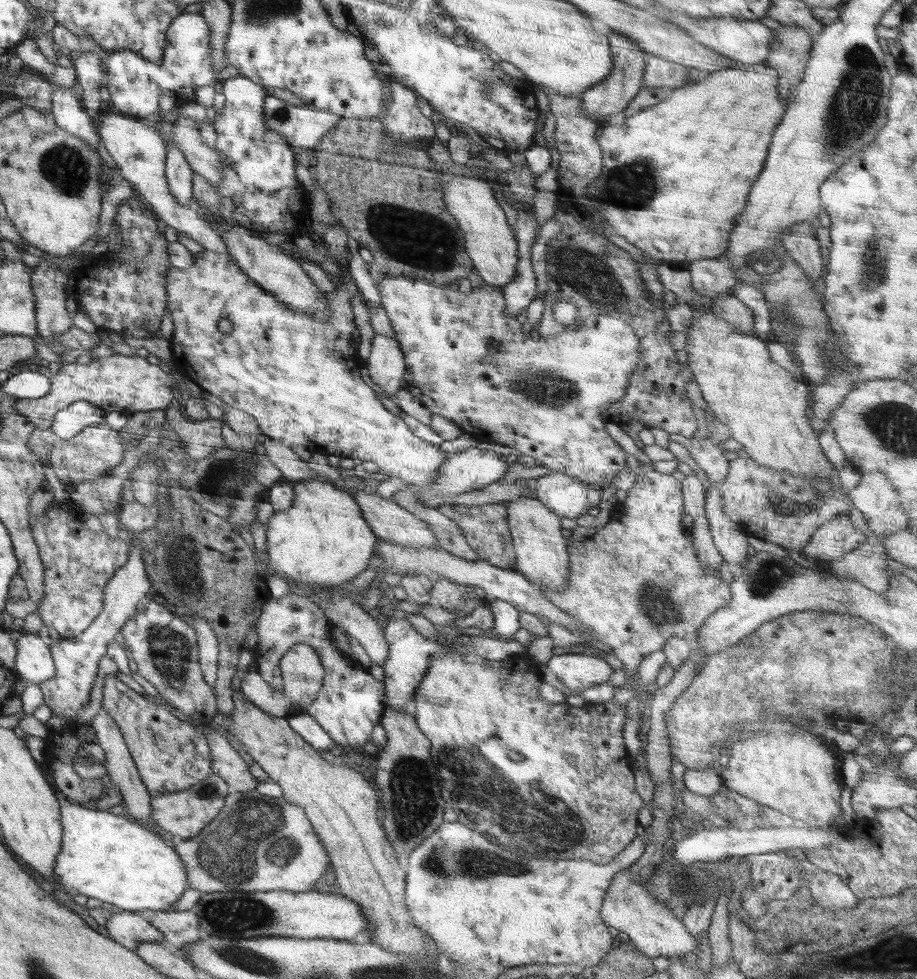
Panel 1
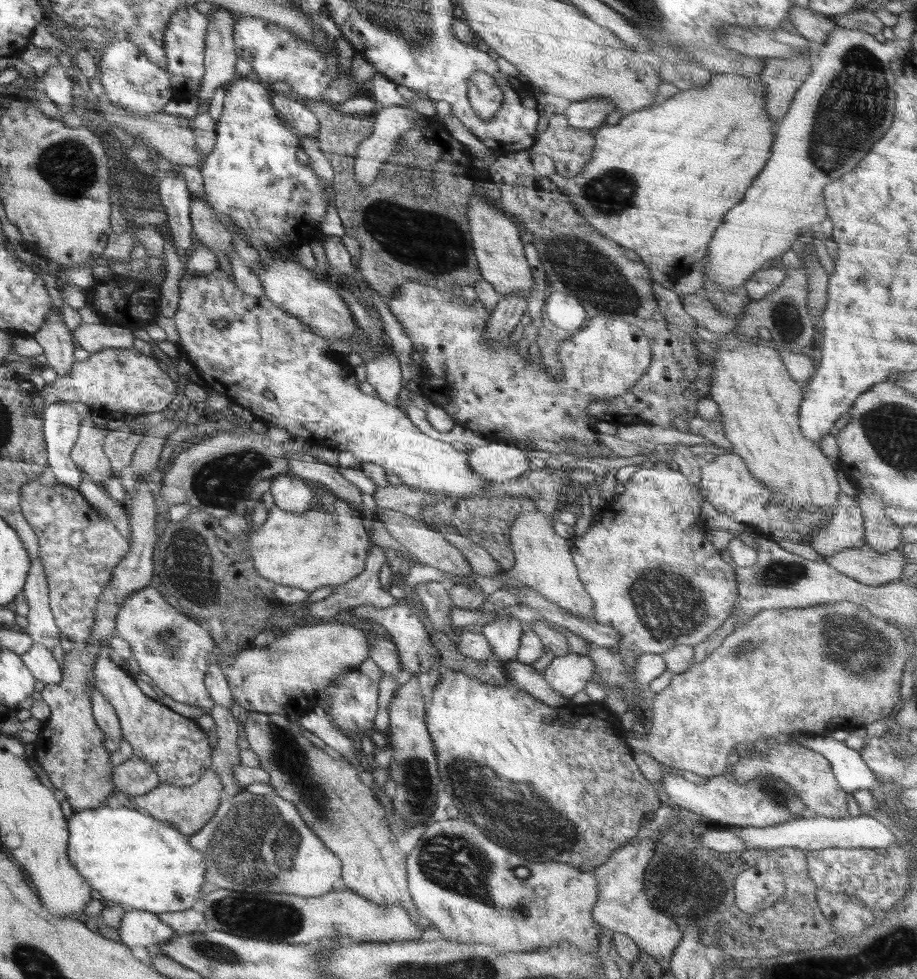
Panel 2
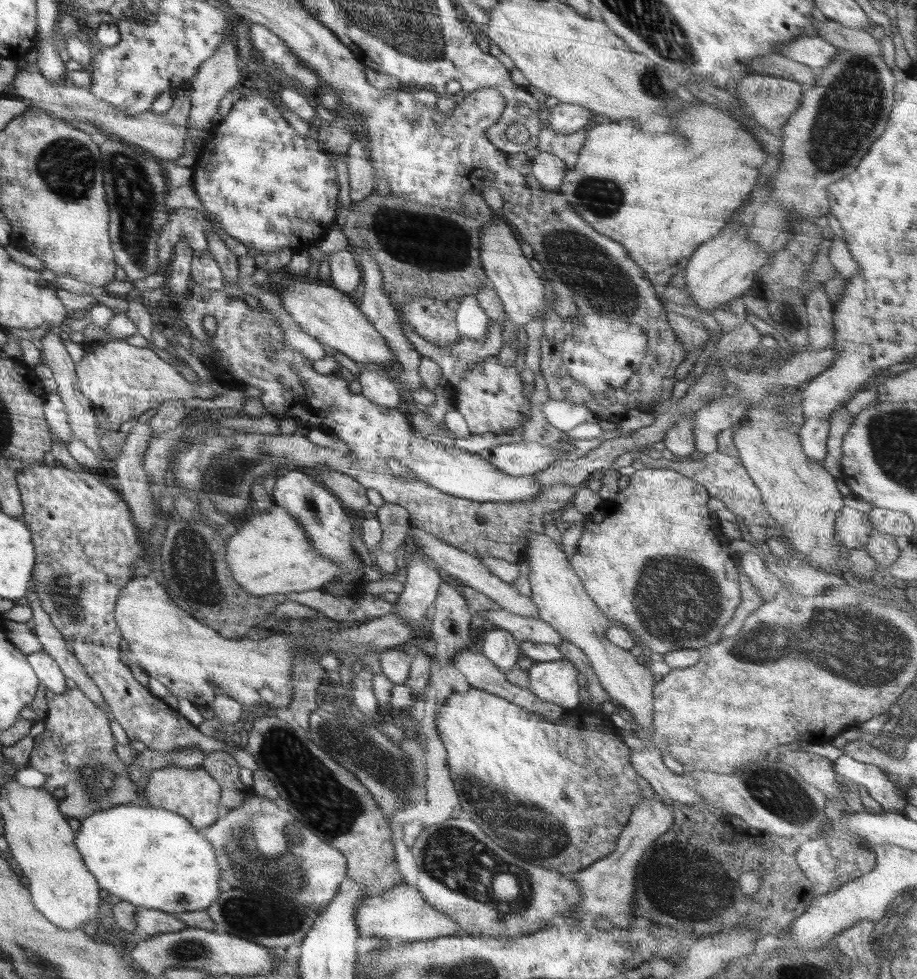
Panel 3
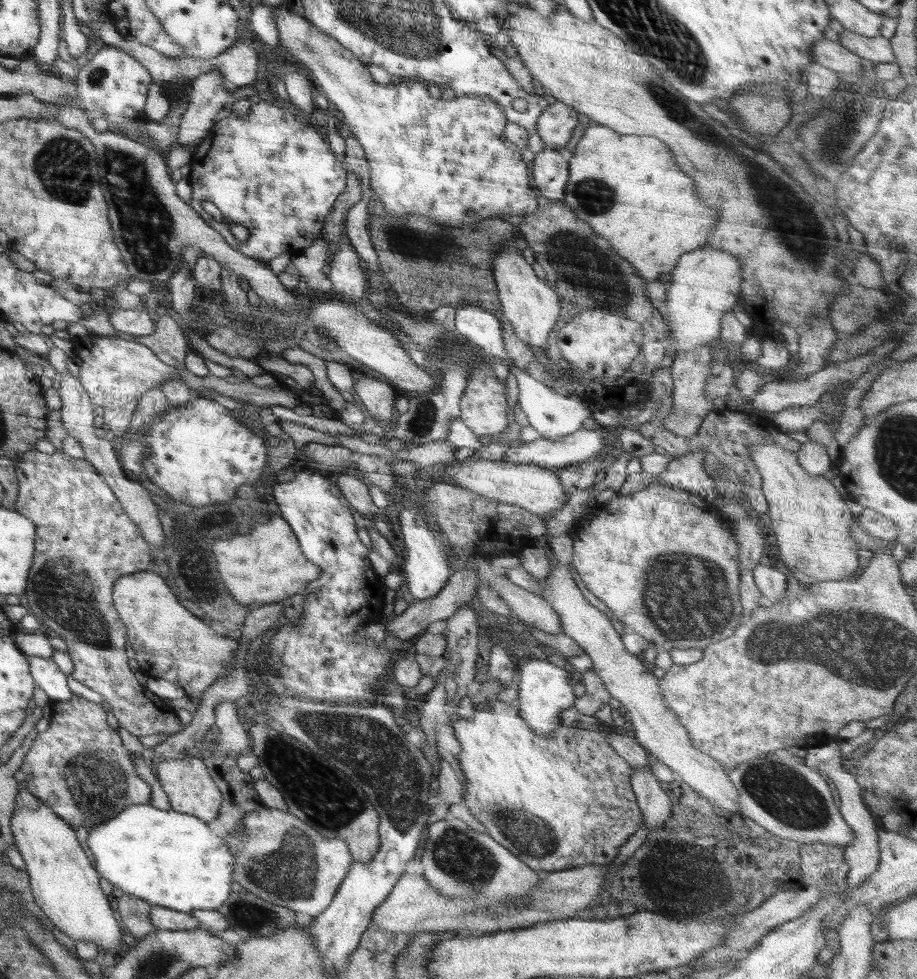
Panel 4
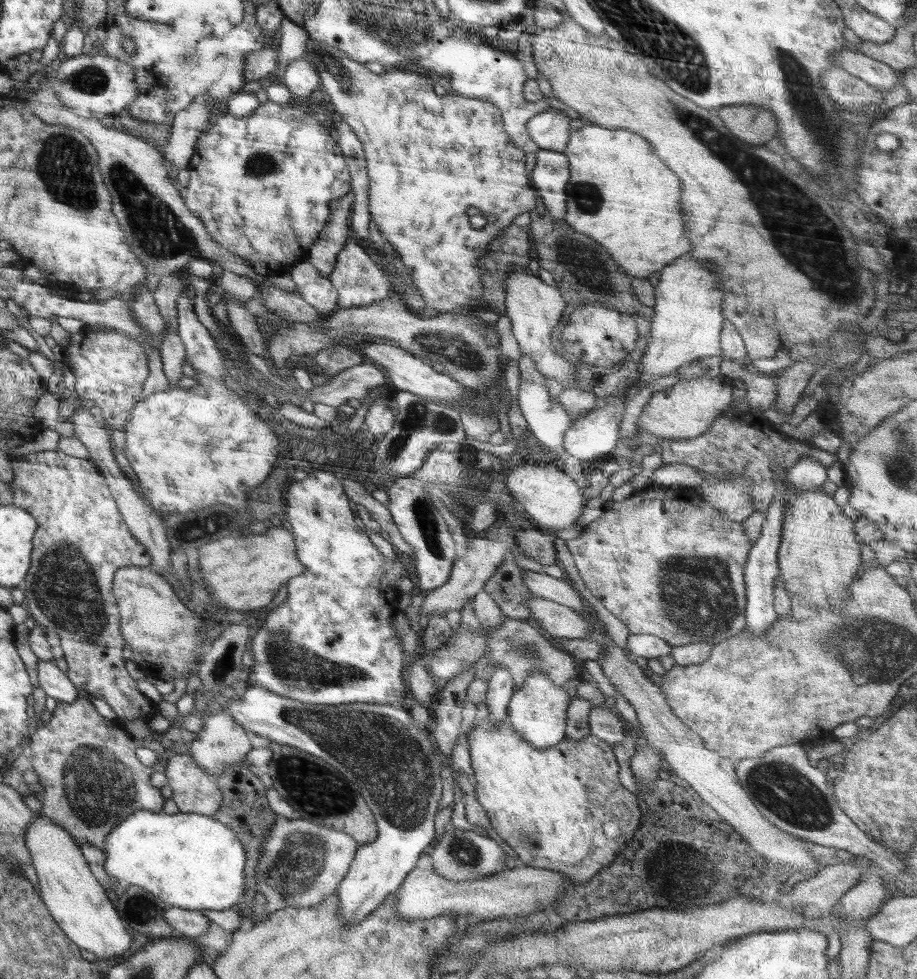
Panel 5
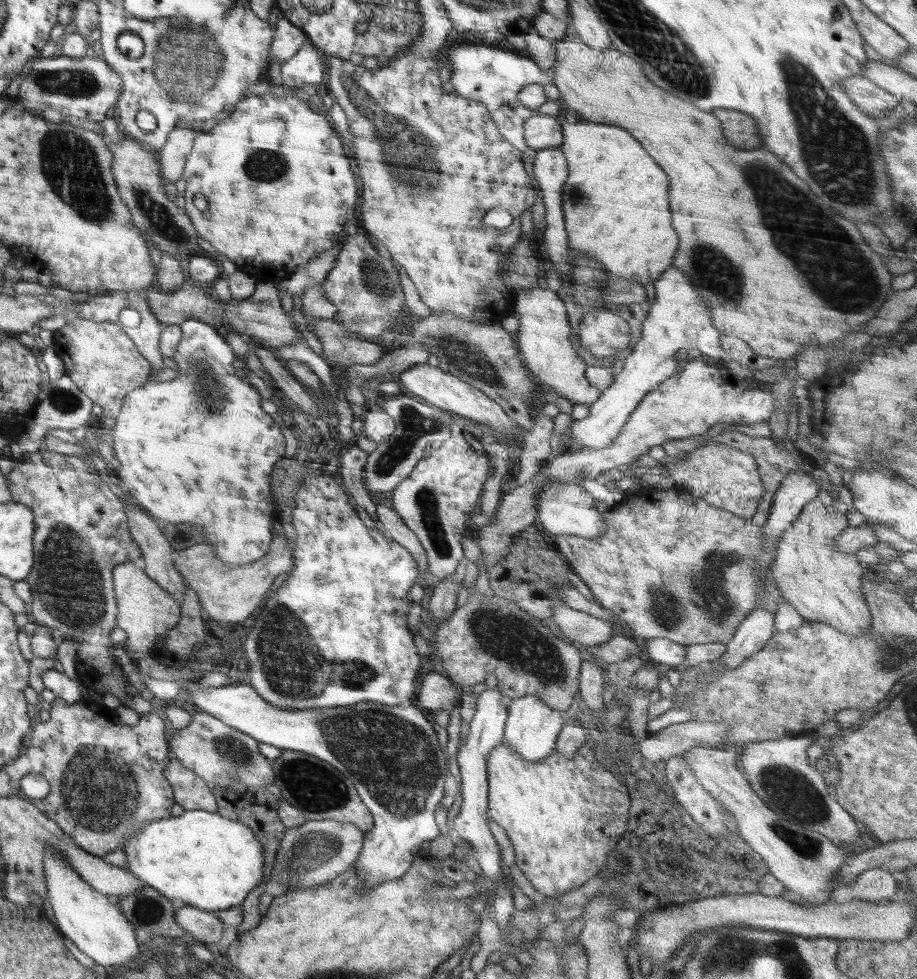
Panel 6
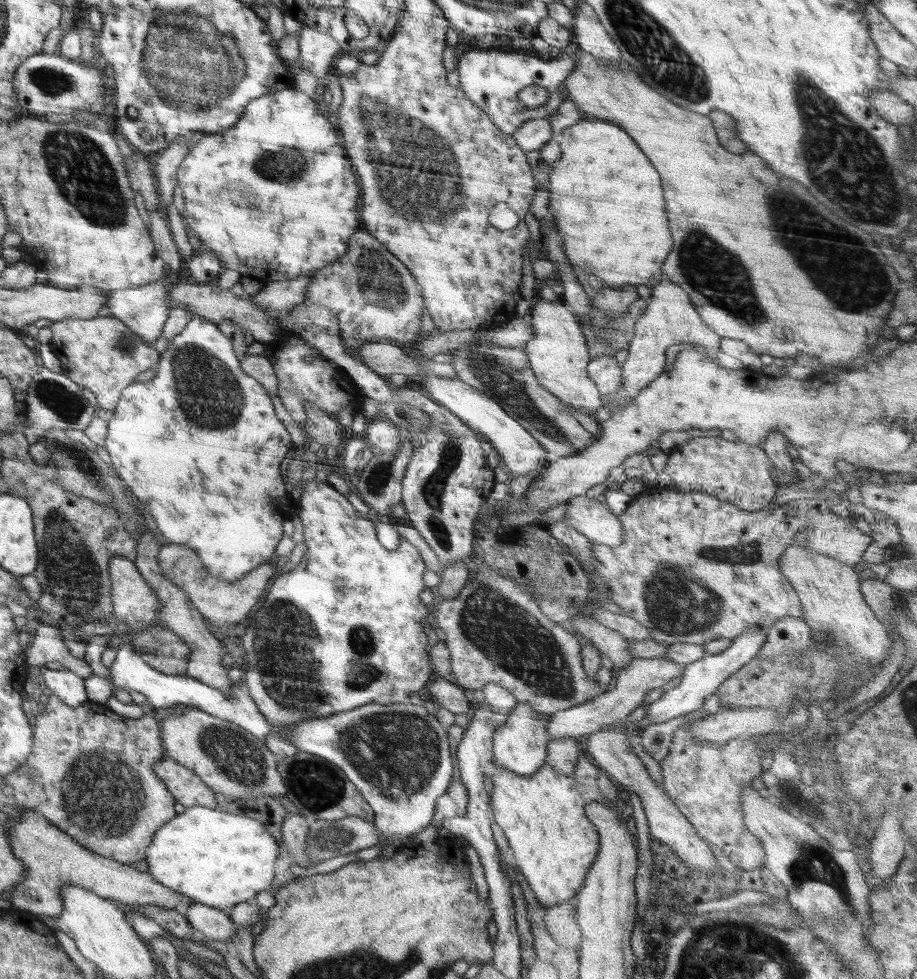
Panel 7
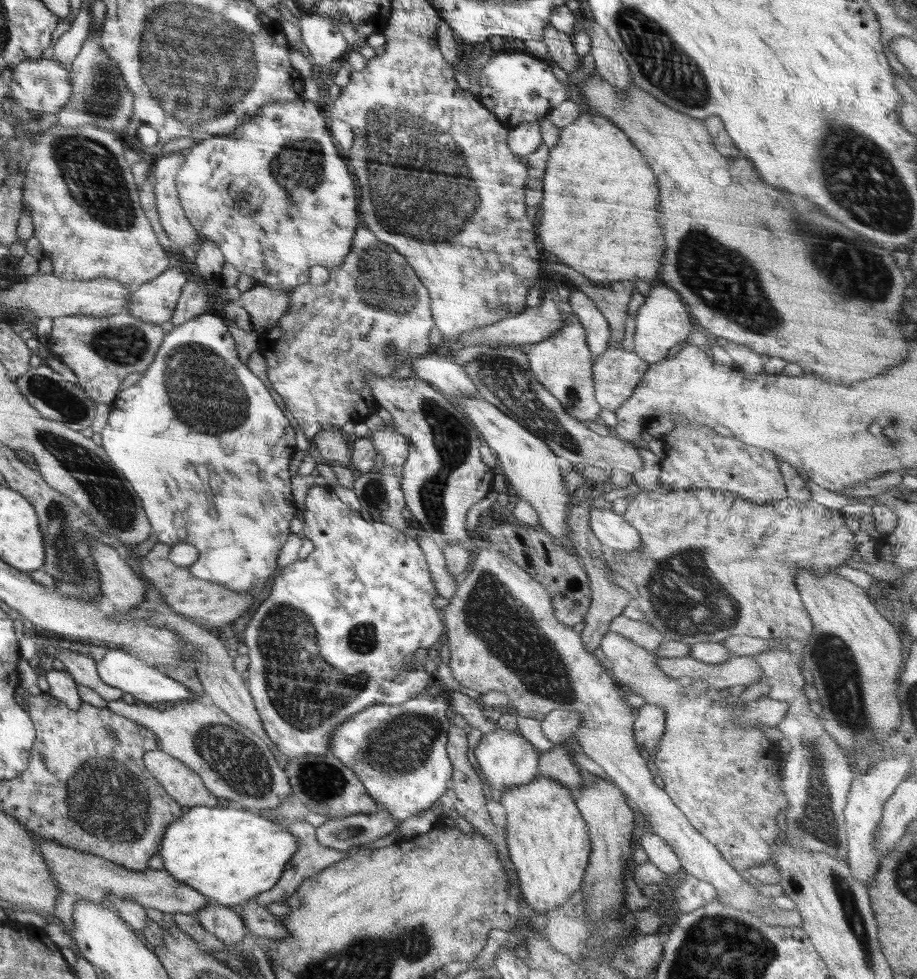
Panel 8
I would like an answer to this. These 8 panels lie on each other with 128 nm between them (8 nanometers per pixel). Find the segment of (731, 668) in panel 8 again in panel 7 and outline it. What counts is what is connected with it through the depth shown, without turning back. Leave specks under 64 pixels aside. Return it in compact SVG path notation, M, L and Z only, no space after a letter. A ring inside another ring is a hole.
M668 658L664 659L632 659L629 665L618 670L618 675L610 690L595 696L592 700L564 709L549 717L547 724L548 739L560 740L560 738L577 738L585 734L594 734L605 728L613 728L619 722L628 720L628 715L641 706L641 700L654 688L667 687L672 678L680 677L685 665L674 662Z

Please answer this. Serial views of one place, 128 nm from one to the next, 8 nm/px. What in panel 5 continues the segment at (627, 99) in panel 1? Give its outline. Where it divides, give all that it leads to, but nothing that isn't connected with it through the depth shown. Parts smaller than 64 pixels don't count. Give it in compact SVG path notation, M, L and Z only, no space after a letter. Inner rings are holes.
M550 109L530 119L526 128L540 149L563 152L573 126L575 124L562 110Z

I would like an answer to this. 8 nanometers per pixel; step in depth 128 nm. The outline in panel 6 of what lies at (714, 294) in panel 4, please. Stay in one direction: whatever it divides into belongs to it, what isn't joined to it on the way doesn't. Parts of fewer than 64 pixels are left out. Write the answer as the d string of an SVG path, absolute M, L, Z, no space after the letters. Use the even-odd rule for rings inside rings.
M670 267L662 272L661 276L655 280L655 300L651 303L648 316L643 322L642 338L630 352L630 356L625 358L625 365L622 371L615 376L614 382L605 388L600 398L589 406L589 414L580 420L573 420L569 426L572 450L582 448L606 448L618 436L622 427L626 424L629 416L634 412L638 403L648 392L654 390L658 384L668 380L678 369L676 354L682 348L698 348L703 355L712 357L721 365L733 360L733 358L721 347L721 332L713 325L706 301L698 294L690 279L678 268Z

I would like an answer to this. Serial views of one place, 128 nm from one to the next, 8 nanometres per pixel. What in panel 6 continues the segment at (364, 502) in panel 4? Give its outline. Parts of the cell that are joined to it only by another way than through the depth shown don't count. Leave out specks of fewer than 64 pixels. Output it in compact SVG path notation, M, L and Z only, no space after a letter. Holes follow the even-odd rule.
M376 501L376 510L379 528L383 534L393 542L403 546L413 556L421 572L426 571L428 566L426 551L414 532L404 525L394 509L386 508Z

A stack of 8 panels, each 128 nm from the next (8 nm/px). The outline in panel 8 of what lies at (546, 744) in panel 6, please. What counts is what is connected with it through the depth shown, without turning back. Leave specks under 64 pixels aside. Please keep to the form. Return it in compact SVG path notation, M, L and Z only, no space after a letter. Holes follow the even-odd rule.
M500 728L492 734L483 735L482 740L474 749L474 756L480 765L480 772L486 778L486 782L494 790L503 793L507 788L528 784L536 779L539 774L538 759L539 751L528 740L526 740L520 731L507 731Z

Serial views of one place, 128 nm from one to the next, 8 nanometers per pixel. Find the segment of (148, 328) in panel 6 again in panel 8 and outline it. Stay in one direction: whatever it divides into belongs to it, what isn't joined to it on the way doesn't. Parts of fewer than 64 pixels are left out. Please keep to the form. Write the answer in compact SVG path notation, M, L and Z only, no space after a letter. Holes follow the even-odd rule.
M172 263L156 279L129 294L127 313L152 324L171 320L183 286L189 281L180 263Z

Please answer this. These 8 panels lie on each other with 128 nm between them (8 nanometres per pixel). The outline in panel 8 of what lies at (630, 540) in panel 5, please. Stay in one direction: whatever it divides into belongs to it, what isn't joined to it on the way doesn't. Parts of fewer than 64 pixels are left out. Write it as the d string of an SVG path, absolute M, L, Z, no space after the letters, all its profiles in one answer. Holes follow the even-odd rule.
M690 489L678 492L668 492L661 494L660 490L639 493L631 498L622 518L632 525L640 533L639 547L633 551L612 552L612 562L609 568L627 578L638 590L638 598L633 600L633 604L642 612L644 618L654 627L666 641L680 641L686 644L698 644L701 642L722 642L725 638L734 635L746 635L752 638L780 638L790 637L794 640L806 642L813 631L813 622L808 611L801 602L798 588L795 587L795 574L800 569L812 569L817 575L823 575L845 562L857 550L858 543L854 539L854 533L845 525L842 511L834 508L825 508L822 504L808 500L808 502L798 502L787 497L773 503L758 505L734 495L729 491L718 489Z

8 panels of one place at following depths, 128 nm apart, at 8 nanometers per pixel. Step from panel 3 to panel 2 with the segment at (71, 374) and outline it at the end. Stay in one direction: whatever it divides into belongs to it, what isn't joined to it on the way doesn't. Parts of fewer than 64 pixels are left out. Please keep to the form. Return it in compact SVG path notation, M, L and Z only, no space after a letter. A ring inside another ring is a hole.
M52 309L49 315L46 315L45 323L33 337L44 349L46 367L54 368L58 377L66 376L76 360L73 336L64 323L62 312Z

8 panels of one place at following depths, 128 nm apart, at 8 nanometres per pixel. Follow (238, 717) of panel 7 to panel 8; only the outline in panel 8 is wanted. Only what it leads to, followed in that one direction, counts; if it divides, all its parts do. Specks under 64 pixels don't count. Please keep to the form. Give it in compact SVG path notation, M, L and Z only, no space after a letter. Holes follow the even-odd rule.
M110 649L104 657L96 662L96 670L104 684L120 688L124 693L132 694L139 702L174 704L177 701L196 701L197 697L187 686L166 676L140 657L126 652L124 649Z

